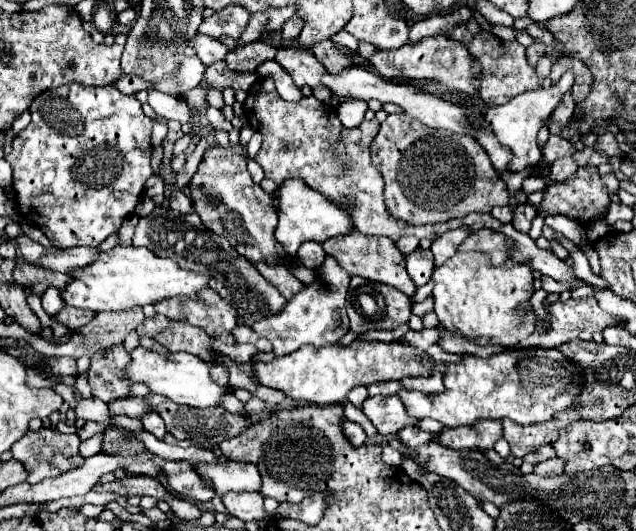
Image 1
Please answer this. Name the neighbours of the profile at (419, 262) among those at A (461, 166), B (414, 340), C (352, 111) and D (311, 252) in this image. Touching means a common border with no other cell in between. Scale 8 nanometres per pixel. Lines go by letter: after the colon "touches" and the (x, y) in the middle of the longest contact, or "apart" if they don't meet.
A: apart
B: apart
C: apart
D: apart

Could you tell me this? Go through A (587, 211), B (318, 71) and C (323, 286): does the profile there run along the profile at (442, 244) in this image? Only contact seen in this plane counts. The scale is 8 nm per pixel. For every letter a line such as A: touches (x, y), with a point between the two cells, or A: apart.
A: apart
B: apart
C: apart

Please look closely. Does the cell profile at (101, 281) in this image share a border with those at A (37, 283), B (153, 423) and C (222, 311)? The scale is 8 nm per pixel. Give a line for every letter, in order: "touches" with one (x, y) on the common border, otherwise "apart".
A: touches (69, 283)
B: apart
C: touches (183, 298)

